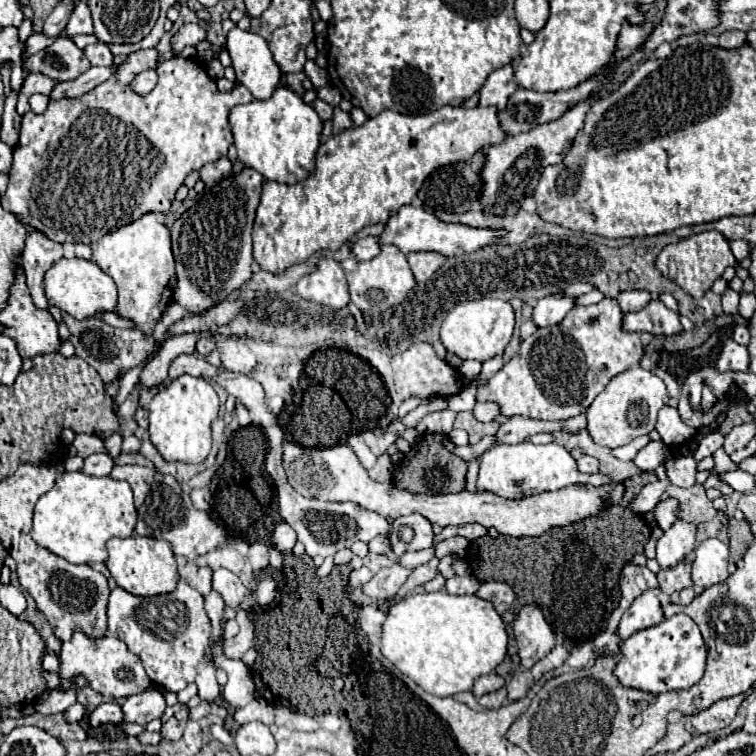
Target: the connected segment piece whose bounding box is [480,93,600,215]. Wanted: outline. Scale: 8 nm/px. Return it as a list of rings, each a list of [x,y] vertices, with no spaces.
[[[598,93],[588,95],[584,101],[576,103],[574,107],[570,107],[562,117],[558,117],[556,121],[544,123],[544,125],[536,125],[534,129],[514,135],[514,137],[506,137],[502,143],[492,145],[486,151],[486,165],[482,169],[482,181],[484,181],[484,189],[480,193],[480,203],[482,209],[488,213],[498,213],[498,215],[512,215],[518,211],[520,203],[524,197],[532,195],[538,181],[540,181],[540,173],[544,171],[546,165],[552,163],[560,163],[578,129],[584,125],[584,117],[590,111],[590,107],[594,105],[594,101],[598,99]]]

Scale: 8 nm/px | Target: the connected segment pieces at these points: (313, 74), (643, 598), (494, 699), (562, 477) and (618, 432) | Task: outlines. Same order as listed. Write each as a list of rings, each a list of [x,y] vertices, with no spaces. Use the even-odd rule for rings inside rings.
[[[308,59],[303,70],[314,87],[323,87],[330,83],[327,71],[318,67],[314,60]]]
[[[652,589],[644,595],[640,595],[630,605],[630,609],[622,615],[620,625],[618,625],[618,635],[622,641],[626,641],[636,631],[658,625],[664,619],[662,609],[660,609],[660,601],[658,601],[658,593],[660,593],[660,589]]]
[[[498,689],[496,693],[488,693],[488,695],[482,695],[478,699],[478,703],[484,707],[484,709],[498,709],[502,707],[506,701],[506,689]]]
[[[524,441],[518,445],[496,445],[488,449],[484,455],[480,455],[480,475],[478,475],[480,489],[508,499],[522,499],[534,493],[556,491],[576,483],[602,485],[604,481],[608,481],[608,475],[580,473],[576,467],[576,459],[558,443],[534,445],[530,441]]]
[[[630,367],[628,371],[616,375],[606,389],[592,401],[586,409],[586,431],[594,439],[594,443],[602,447],[620,447],[630,443],[640,435],[648,435],[656,425],[656,415],[660,407],[664,407],[666,385],[654,373],[642,367]]]

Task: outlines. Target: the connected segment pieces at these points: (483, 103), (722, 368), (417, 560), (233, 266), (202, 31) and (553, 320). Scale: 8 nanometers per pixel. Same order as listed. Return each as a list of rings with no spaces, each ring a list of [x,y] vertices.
[[[500,67],[494,73],[488,75],[486,83],[482,85],[480,93],[478,93],[478,105],[480,107],[496,107],[496,109],[504,109],[508,97],[518,89],[518,85],[514,83],[514,73],[512,67]]]
[[[728,339],[720,351],[720,357],[716,361],[716,371],[726,373],[726,371],[748,371],[750,367],[750,357],[746,347],[738,345],[736,341]]]
[[[428,547],[428,549],[416,551],[416,553],[404,553],[400,557],[399,563],[402,567],[406,567],[406,569],[416,569],[418,565],[428,563],[432,557],[434,557],[434,547]]]
[[[250,167],[232,173],[204,191],[194,207],[190,207],[172,227],[172,251],[176,259],[176,291],[174,301],[188,313],[200,315],[220,301],[228,299],[252,277],[252,223],[260,203],[264,177]]]
[[[186,23],[184,27],[180,27],[178,33],[174,33],[174,37],[172,37],[172,51],[176,55],[184,47],[196,45],[202,39],[206,39],[206,27],[200,25],[200,23]]]
[[[542,297],[532,311],[532,323],[536,327],[558,325],[572,307],[574,297]]]

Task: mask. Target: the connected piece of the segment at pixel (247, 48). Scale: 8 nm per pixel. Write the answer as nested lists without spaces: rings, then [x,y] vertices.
[[[234,27],[226,37],[226,49],[232,57],[238,83],[244,85],[254,99],[268,99],[280,85],[282,71],[274,63],[266,41]]]

